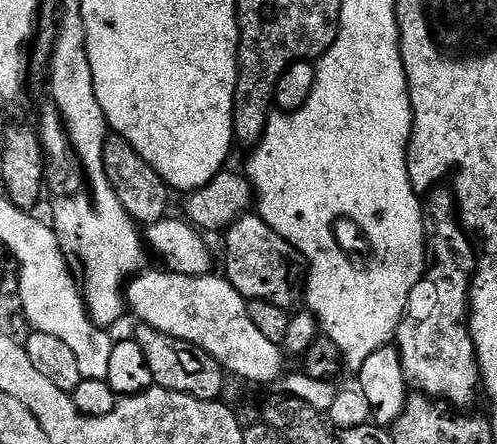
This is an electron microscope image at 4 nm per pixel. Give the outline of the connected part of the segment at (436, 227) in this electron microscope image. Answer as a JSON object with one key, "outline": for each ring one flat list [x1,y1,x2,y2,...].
{"outline":[[440,186,431,189,426,193,425,199,422,201,423,206,423,234,427,238,427,270,424,272,421,282,417,282,417,286,413,286,413,294,409,294,409,302,407,303,407,312,403,315,403,320,399,324,399,331,395,334,394,343,397,345,401,356,401,366,404,367,405,378,408,385,416,393,430,396,436,402,442,402,444,405,450,406,455,410,467,410,471,403,478,396,481,396,481,377,479,375,479,360,475,357,475,347,473,346,473,338,471,337,471,329,469,327,469,317,471,315,471,282,475,278,477,271,477,249,469,239,457,211,454,191,450,187]]}

